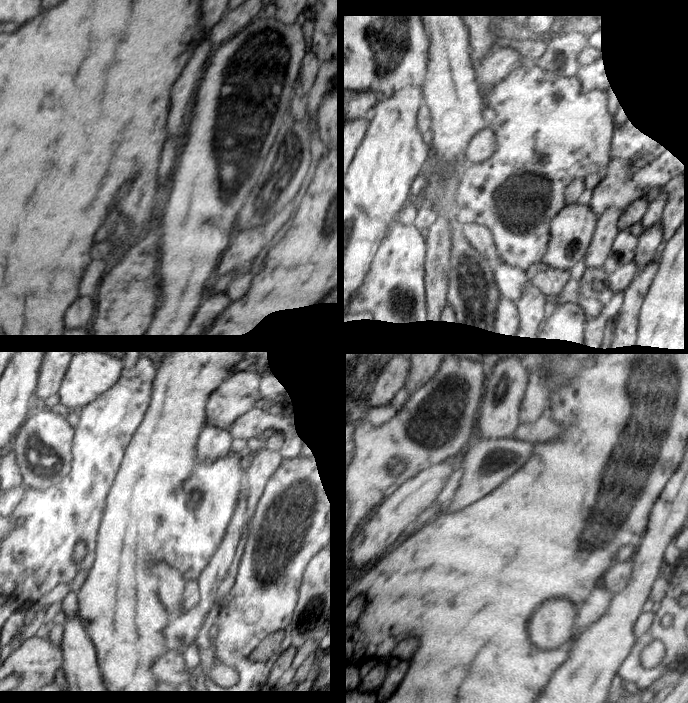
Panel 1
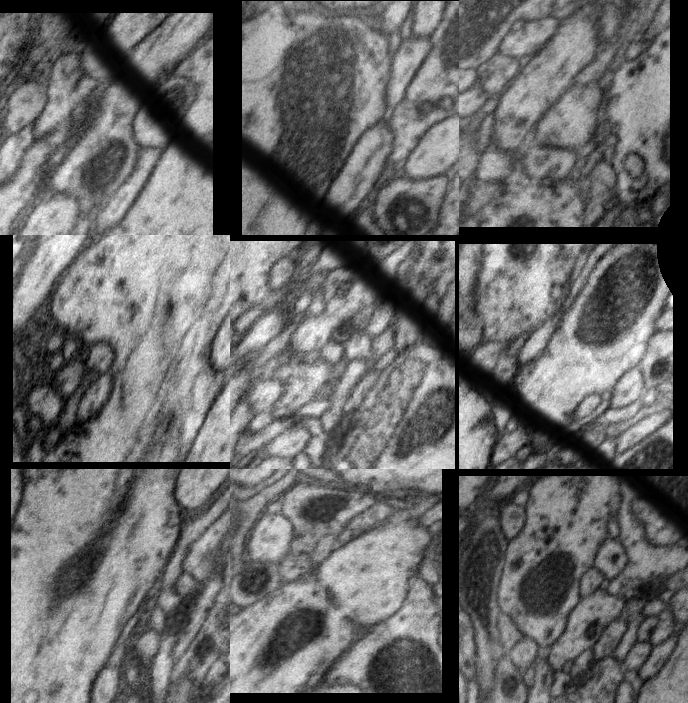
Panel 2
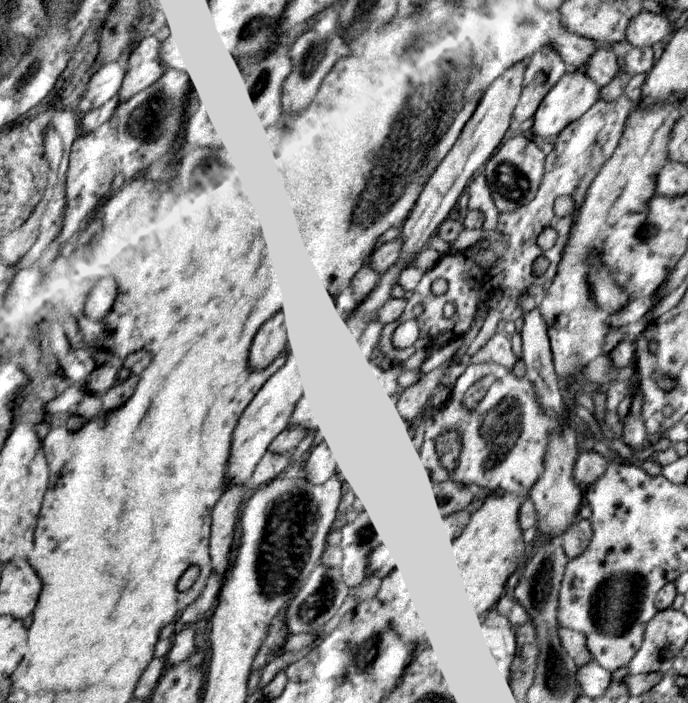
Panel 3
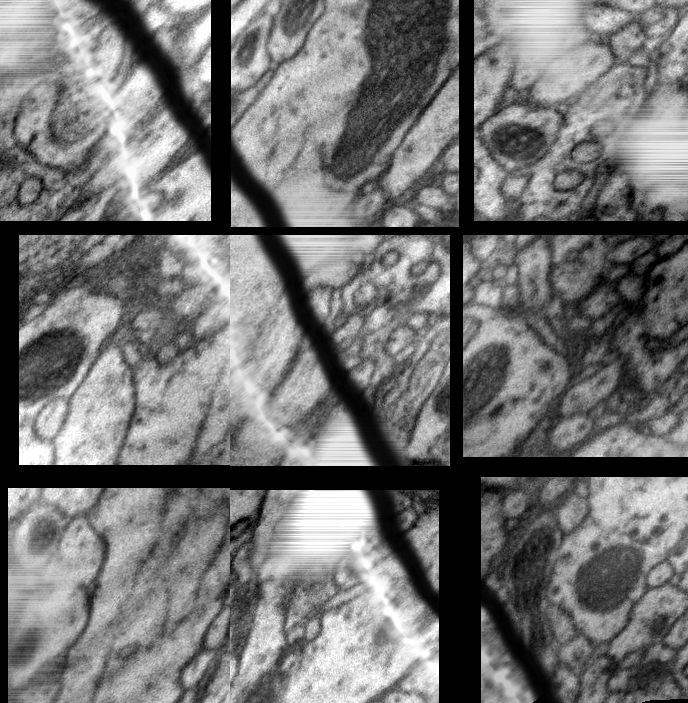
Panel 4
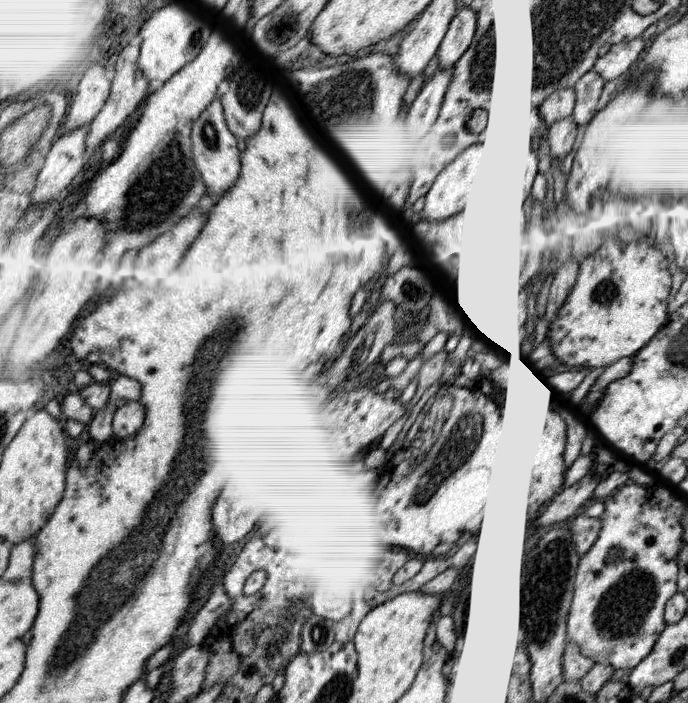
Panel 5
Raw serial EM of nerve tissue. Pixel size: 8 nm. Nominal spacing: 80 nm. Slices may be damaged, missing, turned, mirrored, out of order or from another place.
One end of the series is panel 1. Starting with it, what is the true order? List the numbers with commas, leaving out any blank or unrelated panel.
1, 3, 4, 2, 5

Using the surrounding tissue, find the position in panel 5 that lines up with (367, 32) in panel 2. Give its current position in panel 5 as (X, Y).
(393, 63)

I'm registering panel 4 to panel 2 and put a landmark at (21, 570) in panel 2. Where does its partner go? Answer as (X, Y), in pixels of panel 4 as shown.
(122, 524)

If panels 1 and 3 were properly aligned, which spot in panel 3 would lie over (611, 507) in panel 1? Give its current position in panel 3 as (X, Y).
(380, 189)

